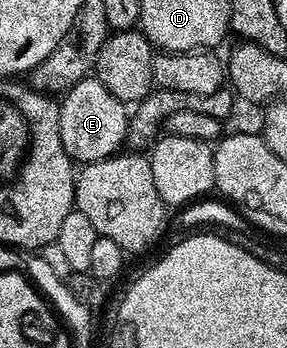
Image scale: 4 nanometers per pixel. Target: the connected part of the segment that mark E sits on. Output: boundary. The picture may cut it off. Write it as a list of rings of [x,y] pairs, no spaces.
[[[95,77],[80,79],[72,89],[64,92],[59,103],[59,137],[63,141],[63,149],[77,165],[118,154],[127,139],[129,116],[126,104],[107,93],[107,85]]]

